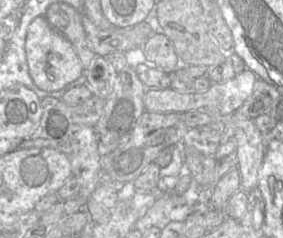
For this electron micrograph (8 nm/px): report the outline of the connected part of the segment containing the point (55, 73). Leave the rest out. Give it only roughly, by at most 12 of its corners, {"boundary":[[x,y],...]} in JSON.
{"boundary":[[44,16],[29,24],[29,75],[44,91],[78,79],[74,46]]}

